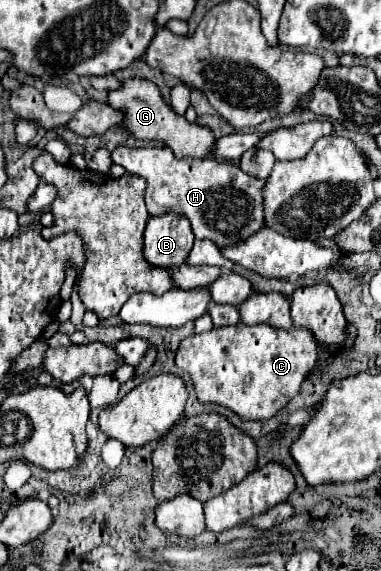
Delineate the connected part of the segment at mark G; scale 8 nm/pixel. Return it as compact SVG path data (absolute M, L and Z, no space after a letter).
M132 78L126 80L122 88L118 90L110 90L108 94L108 102L112 108L120 110L124 114L122 118L122 126L140 140L160 140L164 142L168 148L172 148L172 152L178 158L190 156L190 158L206 158L208 154L208 142L212 142L214 134L200 124L190 124L184 116L178 116L162 98L158 86L150 80L144 78Z

